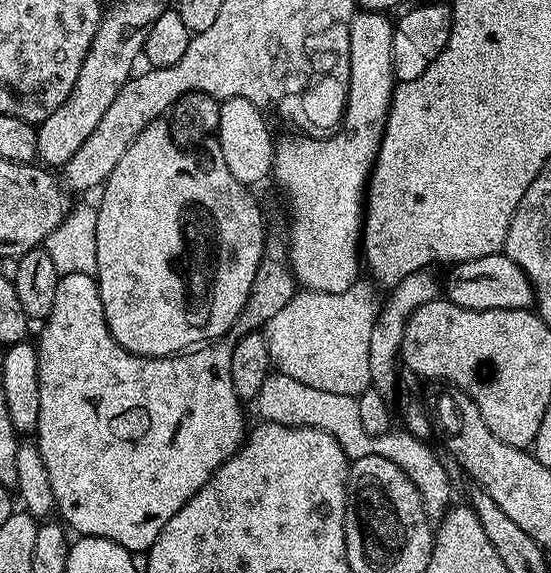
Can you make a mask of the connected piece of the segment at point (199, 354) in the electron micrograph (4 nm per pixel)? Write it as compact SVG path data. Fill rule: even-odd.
M67 273L57 280L55 305L48 319L44 320L45 332L41 340L36 340L37 364L39 365L39 421L35 432L35 444L47 467L48 480L54 493L56 514L61 514L64 526L78 536L94 535L115 541L129 552L148 552L149 547L163 533L163 525L203 489L203 485L218 467L222 467L230 457L237 454L247 434L243 400L235 393L231 385L231 353L233 343L229 341L210 341L196 349L190 349L179 355L163 357L143 357L132 355L123 345L111 337L109 326L103 313L103 301L97 288L97 280L90 273Z

